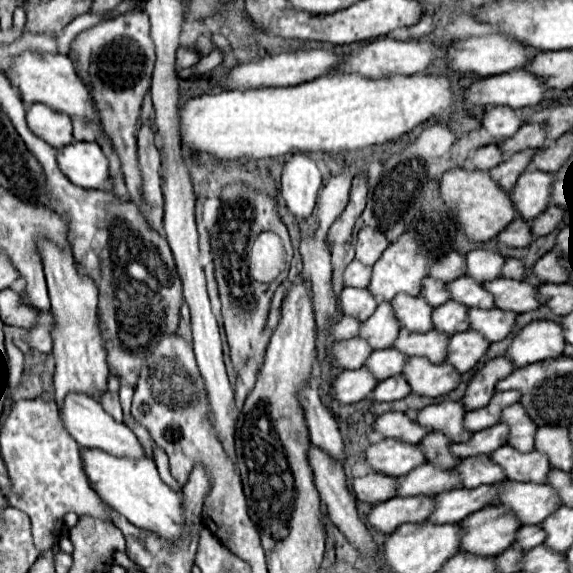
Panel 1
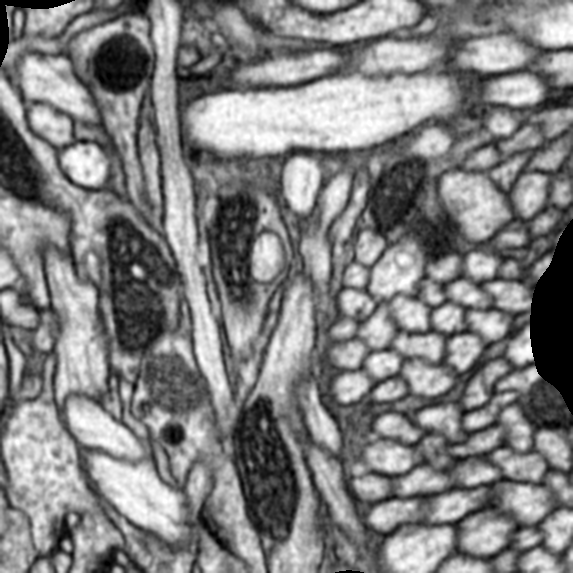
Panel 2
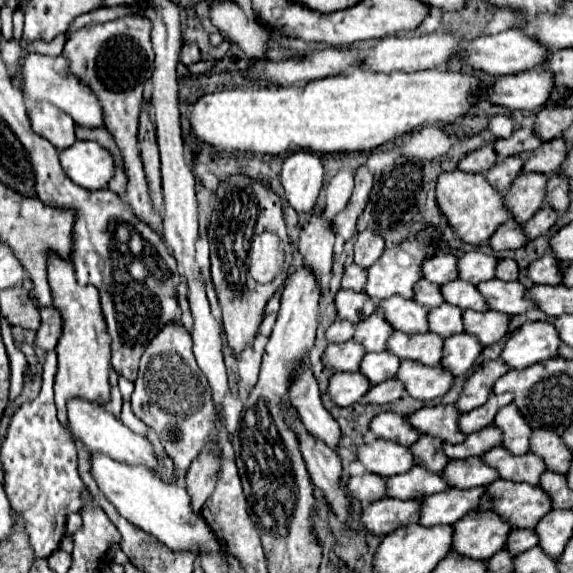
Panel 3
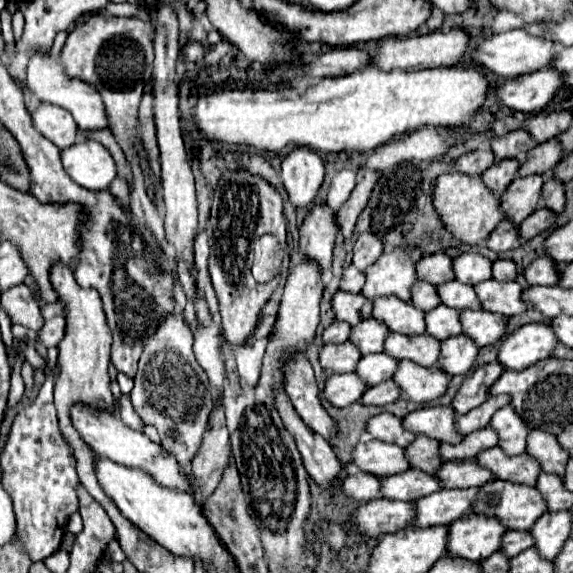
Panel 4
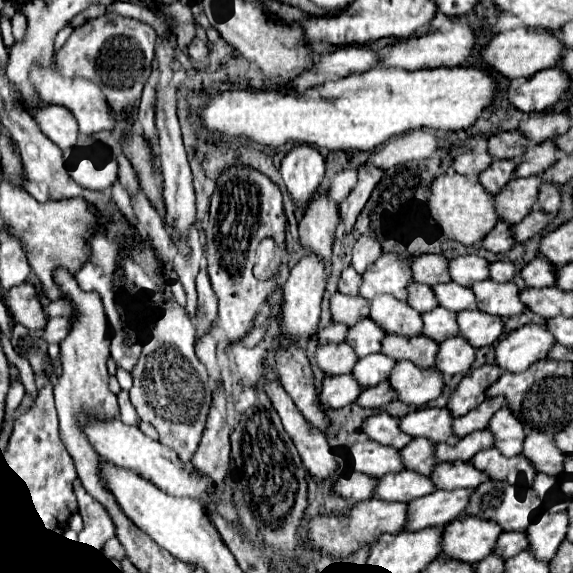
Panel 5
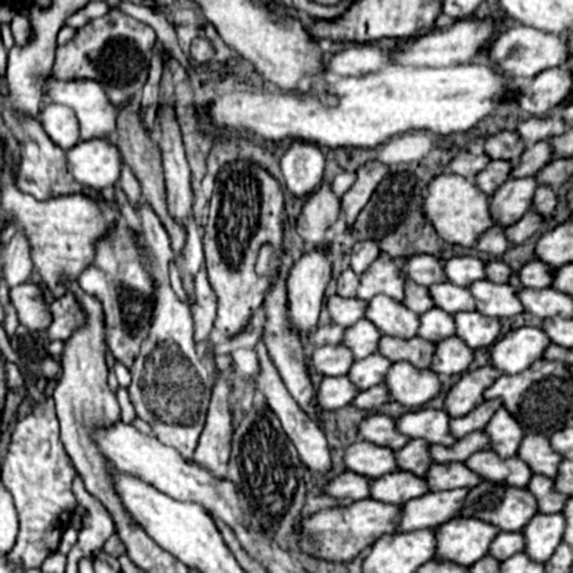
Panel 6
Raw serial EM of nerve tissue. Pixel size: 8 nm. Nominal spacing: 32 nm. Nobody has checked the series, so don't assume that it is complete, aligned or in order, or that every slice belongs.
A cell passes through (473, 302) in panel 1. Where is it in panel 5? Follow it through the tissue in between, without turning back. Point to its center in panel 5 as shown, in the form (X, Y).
(458, 298)

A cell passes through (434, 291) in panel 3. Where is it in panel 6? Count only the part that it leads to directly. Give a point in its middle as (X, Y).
(417, 297)

